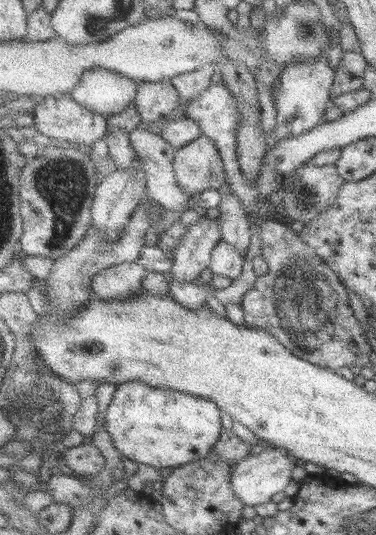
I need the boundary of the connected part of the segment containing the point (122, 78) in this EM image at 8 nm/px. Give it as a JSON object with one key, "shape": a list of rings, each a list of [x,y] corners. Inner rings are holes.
{"shape":[[[100,67],[93,68],[84,74],[82,82],[84,82],[84,86],[80,86],[80,90],[76,90],[74,99],[90,108],[90,110],[103,114],[106,118],[124,112],[132,103],[136,103],[141,83],[128,78],[127,75],[122,75],[122,73]]]}

